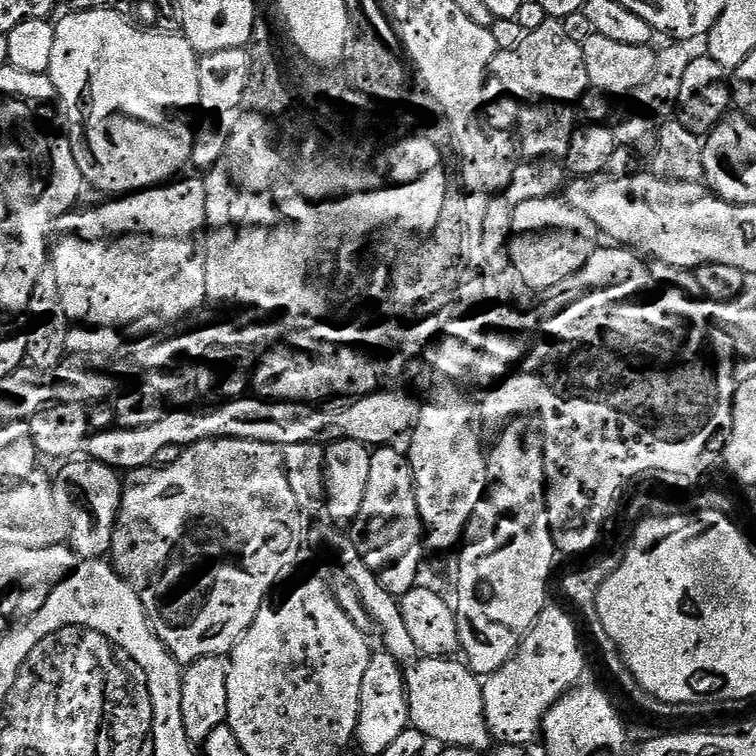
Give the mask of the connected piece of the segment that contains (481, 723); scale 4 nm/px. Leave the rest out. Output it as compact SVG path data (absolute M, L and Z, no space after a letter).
M430 656L420 658L407 669L404 681L408 691L410 724L429 741L450 748L470 748L480 754L494 741L484 717L484 690L477 673L467 663L456 658Z

